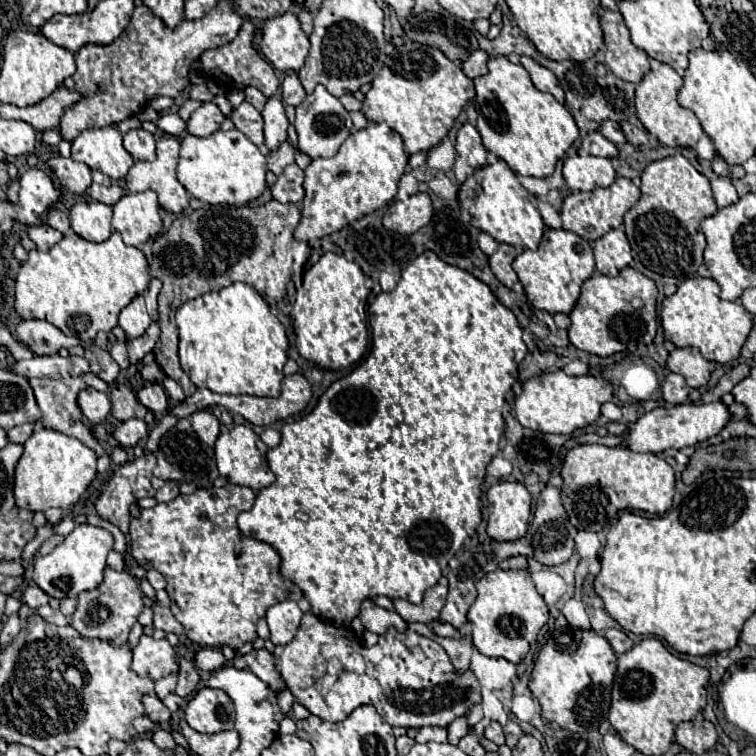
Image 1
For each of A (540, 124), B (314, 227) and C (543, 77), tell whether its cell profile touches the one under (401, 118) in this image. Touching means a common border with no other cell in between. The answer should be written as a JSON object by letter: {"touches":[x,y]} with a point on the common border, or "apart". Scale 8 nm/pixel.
{"A":{"touches":[474,89]},"B":{"touches":[394,131]},"C":"apart"}

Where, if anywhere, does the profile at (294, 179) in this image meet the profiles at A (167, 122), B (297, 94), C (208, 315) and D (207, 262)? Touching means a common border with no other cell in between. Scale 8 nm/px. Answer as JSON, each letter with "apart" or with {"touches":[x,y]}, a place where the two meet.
{"A":"apart","B":"apart","C":"apart","D":{"touches":[286,202]}}

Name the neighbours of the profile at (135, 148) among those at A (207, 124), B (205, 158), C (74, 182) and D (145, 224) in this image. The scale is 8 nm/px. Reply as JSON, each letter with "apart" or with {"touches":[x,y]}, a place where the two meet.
{"A":"apart","B":"apart","C":"apart","D":"apart"}

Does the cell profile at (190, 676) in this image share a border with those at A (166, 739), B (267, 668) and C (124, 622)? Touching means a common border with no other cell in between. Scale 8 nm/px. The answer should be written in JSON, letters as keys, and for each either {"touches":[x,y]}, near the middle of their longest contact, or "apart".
{"A":"apart","B":"apart","C":"apart"}

